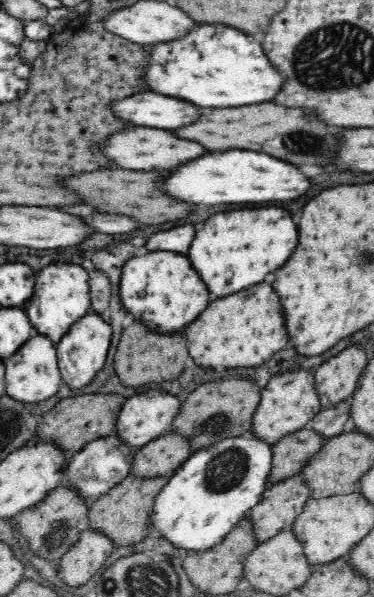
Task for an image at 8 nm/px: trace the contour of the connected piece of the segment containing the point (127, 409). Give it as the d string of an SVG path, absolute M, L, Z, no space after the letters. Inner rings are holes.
M152 389L146 393L134 395L122 404L117 417L115 432L128 445L141 448L152 440L171 430L174 418L180 411L182 402L179 398L163 390Z

